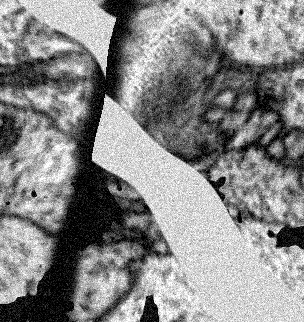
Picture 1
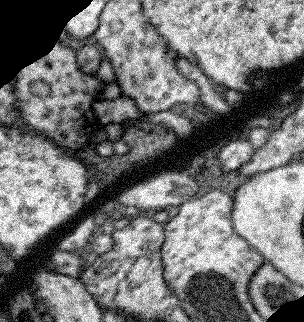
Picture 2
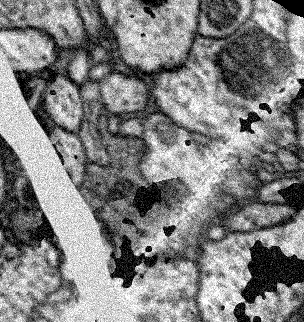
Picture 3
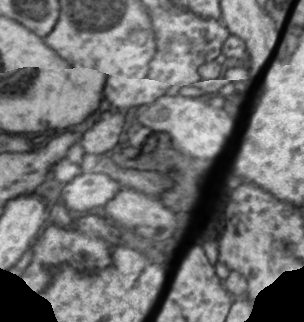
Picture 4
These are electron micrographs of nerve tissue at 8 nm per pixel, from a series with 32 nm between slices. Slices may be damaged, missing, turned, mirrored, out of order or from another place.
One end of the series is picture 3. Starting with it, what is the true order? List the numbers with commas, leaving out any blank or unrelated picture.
3, 4, 2, 1

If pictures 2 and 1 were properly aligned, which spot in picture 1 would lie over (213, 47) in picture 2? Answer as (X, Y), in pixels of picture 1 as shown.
(167, 277)

